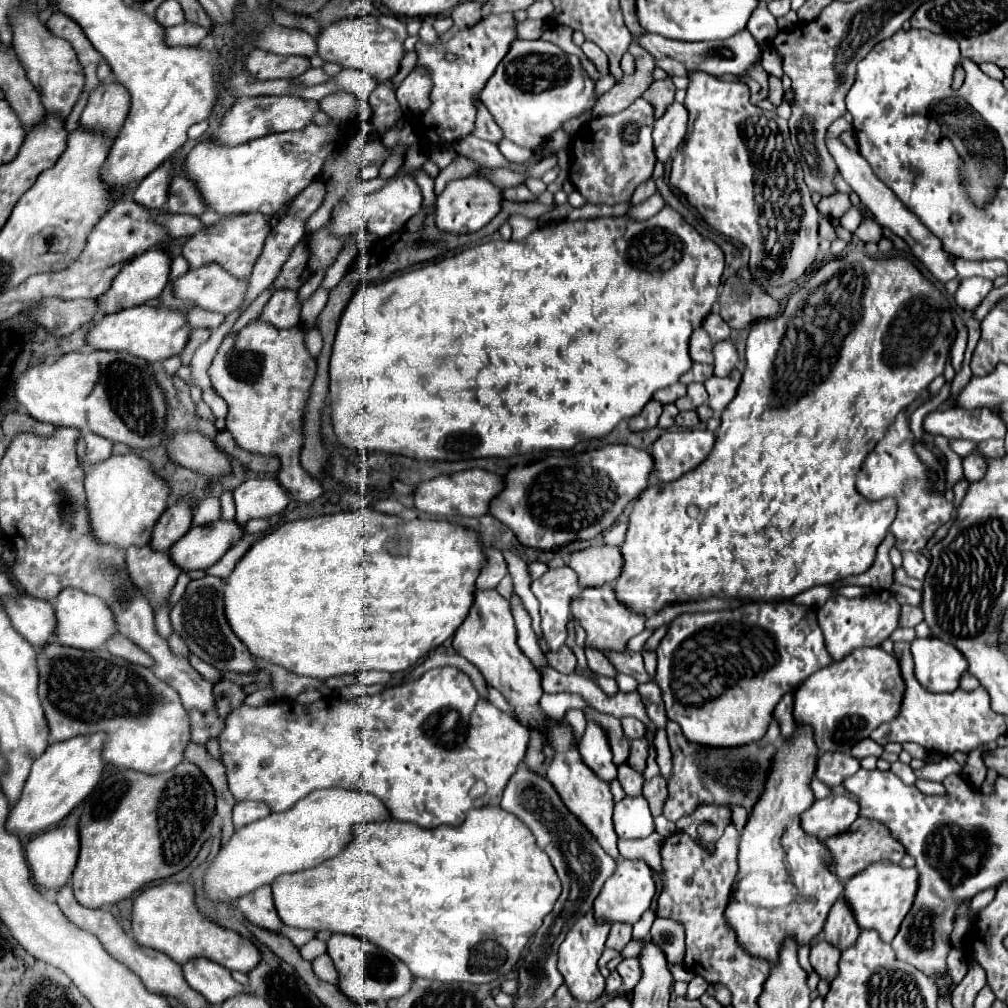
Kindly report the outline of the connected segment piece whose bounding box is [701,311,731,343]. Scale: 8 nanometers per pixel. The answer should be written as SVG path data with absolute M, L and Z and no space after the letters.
M711 311L711 313L705 317L705 323L703 323L701 327L707 331L707 335L713 339L713 343L725 341L725 339L729 337L729 333L731 333L729 325L727 325L727 323L721 319L721 315L715 313L715 311Z

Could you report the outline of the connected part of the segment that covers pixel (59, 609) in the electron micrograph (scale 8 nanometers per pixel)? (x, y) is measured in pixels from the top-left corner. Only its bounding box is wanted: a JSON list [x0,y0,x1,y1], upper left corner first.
[55,587,117,651]

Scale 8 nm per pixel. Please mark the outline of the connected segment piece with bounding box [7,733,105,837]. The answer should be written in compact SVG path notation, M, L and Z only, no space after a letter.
M93 733L49 745L45 753L37 761L33 761L23 793L9 811L7 831L19 837L35 835L65 819L97 787L101 779L105 765L101 759L103 739L105 733Z

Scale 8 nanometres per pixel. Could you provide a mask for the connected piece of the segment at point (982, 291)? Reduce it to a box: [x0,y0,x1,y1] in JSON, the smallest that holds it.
[955,277,993,311]

